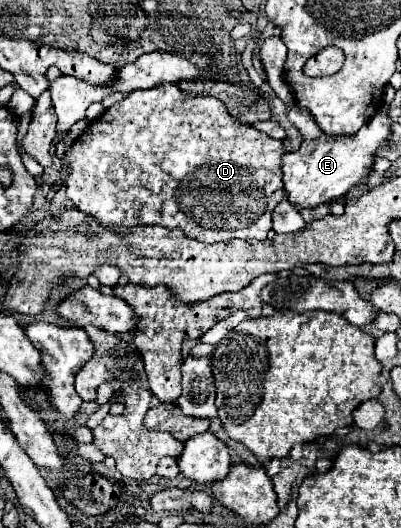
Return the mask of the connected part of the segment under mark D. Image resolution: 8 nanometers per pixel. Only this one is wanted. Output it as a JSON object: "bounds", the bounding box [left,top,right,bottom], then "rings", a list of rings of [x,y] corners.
{"bounds":[60,84,284,242],"rings":[[[166,84],[166,86],[154,86],[150,90],[134,90],[132,94],[128,94],[122,102],[114,104],[112,108],[104,110],[104,114],[94,120],[76,140],[74,144],[66,150],[64,158],[70,160],[70,164],[62,168],[60,180],[66,186],[66,196],[74,202],[74,206],[78,210],[82,210],[84,214],[92,216],[98,220],[98,224],[102,226],[114,226],[114,230],[120,228],[134,228],[134,226],[164,226],[164,228],[180,228],[188,238],[198,238],[200,242],[226,242],[230,238],[242,238],[242,240],[264,240],[268,230],[272,228],[272,210],[276,208],[276,204],[282,200],[284,190],[282,190],[282,154],[284,154],[284,146],[280,140],[248,126],[248,124],[240,124],[238,120],[234,120],[230,116],[230,112],[226,110],[226,106],[212,96],[190,96],[184,94],[178,86],[174,84]]]}

